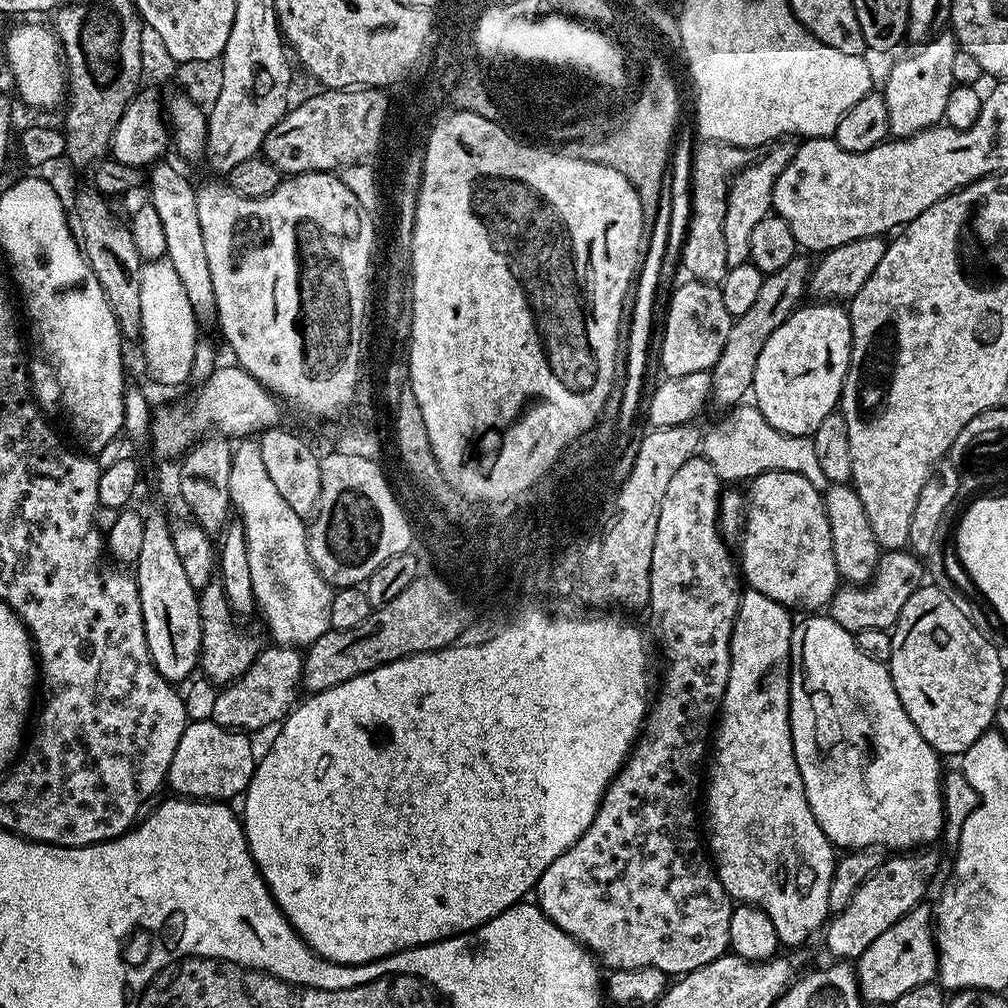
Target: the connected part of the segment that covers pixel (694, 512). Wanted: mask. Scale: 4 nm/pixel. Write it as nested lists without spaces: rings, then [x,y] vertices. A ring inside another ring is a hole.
[[[697,454],[697,455],[695,455],[695,456],[691,456],[691,457],[690,457],[690,459],[688,459],[688,461],[687,461],[687,462],[685,462],[685,463],[684,463],[684,465],[683,465],[683,466],[682,466],[682,467],[681,467],[681,468],[680,468],[680,469],[678,469],[678,471],[676,471],[676,472],[675,472],[675,474],[674,474],[674,479],[673,479],[673,480],[671,480],[671,482],[670,482],[670,487],[668,487],[668,488],[667,488],[667,490],[666,490],[666,499],[665,499],[665,500],[664,500],[664,501],[662,501],[662,510],[661,510],[661,512],[659,512],[659,514],[658,514],[658,534],[657,534],[657,535],[656,535],[656,537],[655,537],[655,538],[654,538],[654,558],[650,558],[650,594],[649,594],[649,595],[648,595],[648,602],[647,602],[647,607],[648,607],[648,608],[649,608],[649,609],[651,609],[651,608],[652,608],[652,632],[653,632],[653,633],[652,633],[652,632],[651,632],[651,635],[652,635],[652,636],[653,636],[653,637],[654,637],[654,640],[655,640],[655,636],[654,636],[654,635],[656,635],[656,640],[657,640],[657,642],[658,642],[658,643],[660,643],[660,648],[661,648],[661,650],[662,650],[662,651],[664,651],[664,656],[665,656],[665,658],[666,658],[666,659],[668,659],[668,665],[666,665],[666,666],[665,666],[665,668],[664,668],[664,681],[662,681],[662,682],[661,682],[661,684],[660,684],[660,681],[659,681],[659,684],[658,684],[658,691],[657,691],[657,692],[656,692],[656,693],[655,693],[655,696],[654,696],[654,699],[653,699],[653,700],[652,700],[652,701],[651,701],[651,704],[650,704],[650,707],[649,707],[649,710],[648,710],[648,719],[647,719],[647,720],[645,720],[645,722],[644,722],[644,727],[643,727],[643,729],[642,729],[642,731],[641,731],[641,733],[640,733],[640,735],[639,735],[639,737],[638,737],[638,739],[637,739],[637,741],[636,741],[636,743],[635,743],[635,744],[633,744],[633,745],[632,745],[632,750],[631,750],[631,753],[630,753],[630,755],[629,755],[629,758],[628,758],[628,760],[627,760],[627,762],[626,762],[626,763],[624,763],[624,764],[623,764],[623,766],[622,766],[622,767],[621,767],[621,768],[620,768],[620,772],[619,772],[619,774],[617,774],[617,776],[616,776],[616,777],[614,777],[614,779],[613,779],[613,780],[612,780],[612,781],[611,781],[611,782],[610,782],[610,786],[609,786],[609,787],[608,787],[608,788],[607,788],[607,790],[605,790],[605,791],[604,791],[604,797],[603,797],[603,798],[601,798],[601,799],[600,799],[600,809],[599,809],[599,810],[598,810],[598,814],[594,814],[594,822],[590,822],[590,826],[589,826],[589,827],[588,827],[588,829],[587,829],[587,830],[586,830],[586,834],[582,834],[582,838],[578,838],[578,842],[574,842],[574,846],[570,846],[570,847],[569,847],[569,848],[568,848],[568,849],[567,849],[567,850],[565,850],[565,852],[564,852],[564,853],[562,853],[562,855],[561,855],[561,856],[559,856],[559,857],[558,857],[558,858],[554,858],[554,862],[550,862],[550,866],[546,866],[546,870],[545,870],[545,871],[544,871],[544,873],[543,873],[543,874],[542,874],[542,878],[541,878],[541,879],[540,879],[540,880],[539,880],[539,882],[537,882],[537,884],[536,884],[536,887],[535,887],[535,889],[534,889],[534,900],[535,900],[535,903],[537,903],[537,904],[539,904],[539,905],[540,905],[540,909],[542,909],[542,910],[543,910],[543,912],[544,912],[544,913],[545,913],[545,914],[547,914],[547,916],[549,916],[549,917],[550,917],[550,918],[551,918],[551,920],[553,920],[553,921],[554,921],[554,923],[556,923],[556,925],[558,925],[558,927],[560,927],[560,928],[561,928],[561,929],[562,929],[562,931],[563,931],[563,932],[565,932],[565,934],[567,934],[567,935],[568,935],[568,936],[570,936],[570,937],[572,937],[572,939],[574,939],[574,940],[578,940],[578,941],[580,941],[580,943],[581,943],[581,944],[583,944],[583,945],[584,945],[584,947],[585,947],[585,948],[587,948],[587,949],[588,949],[588,951],[589,951],[589,952],[591,952],[591,953],[593,953],[593,954],[594,954],[594,955],[595,955],[595,957],[596,957],[596,959],[597,959],[597,961],[599,961],[599,963],[600,963],[600,964],[601,964],[601,965],[603,965],[603,967],[604,967],[604,968],[605,968],[605,969],[608,969],[608,970],[615,970],[615,969],[618,969],[618,968],[657,968],[657,969],[658,969],[658,970],[662,970],[662,971],[663,971],[663,972],[665,972],[665,973],[666,973],[666,974],[683,974],[683,973],[685,973],[685,972],[693,972],[693,971],[694,971],[694,970],[698,970],[698,966],[706,966],[706,962],[714,962],[714,961],[715,961],[715,960],[716,960],[716,959],[718,959],[718,958],[719,958],[719,957],[720,957],[720,956],[723,956],[723,955],[725,955],[725,953],[727,953],[727,952],[728,952],[728,951],[729,951],[729,947],[728,947],[728,939],[729,939],[729,938],[730,938],[730,918],[731,918],[731,917],[732,917],[732,910],[733,910],[733,907],[734,907],[734,901],[733,901],[733,899],[732,899],[732,897],[731,897],[731,896],[729,896],[729,895],[728,895],[728,892],[727,892],[727,891],[726,891],[726,889],[725,889],[725,888],[724,888],[724,887],[723,887],[723,886],[722,886],[722,882],[721,882],[721,881],[720,881],[720,879],[719,879],[719,878],[717,878],[717,876],[716,876],[716,870],[715,870],[715,867],[714,867],[714,865],[713,865],[713,863],[712,863],[712,861],[711,861],[711,859],[710,859],[710,856],[709,856],[709,853],[708,853],[708,852],[707,852],[707,851],[706,851],[706,848],[705,848],[705,845],[704,845],[704,844],[703,844],[703,843],[702,843],[702,840],[701,840],[701,837],[700,837],[700,840],[699,840],[699,838],[698,838],[698,837],[696,837],[696,799],[698,799],[698,798],[699,798],[699,796],[700,796],[700,799],[701,799],[701,796],[702,796],[702,776],[701,776],[701,772],[702,772],[702,765],[703,765],[703,764],[704,764],[704,763],[705,763],[705,760],[706,760],[706,757],[707,757],[707,756],[708,756],[708,755],[709,755],[709,752],[710,752],[710,737],[711,737],[711,736],[712,736],[712,735],[713,735],[713,732],[714,732],[714,721],[715,721],[715,720],[716,720],[716,719],[717,719],[717,716],[718,716],[718,713],[719,713],[719,710],[720,710],[720,703],[722,703],[722,701],[723,701],[723,700],[724,700],[724,695],[725,695],[725,694],[726,694],[726,686],[727,686],[727,685],[728,685],[728,679],[729,679],[729,678],[730,678],[730,662],[731,662],[731,661],[732,661],[732,655],[731,655],[731,654],[730,654],[730,638],[731,638],[731,637],[732,637],[732,631],[733,631],[733,630],[734,630],[734,622],[735,622],[735,621],[736,621],[736,615],[737,615],[737,614],[738,614],[738,606],[739,606],[739,605],[740,605],[740,598],[741,598],[741,595],[742,595],[742,572],[741,572],[741,569],[740,569],[740,568],[739,568],[739,567],[738,567],[738,564],[737,564],[737,561],[736,561],[736,560],[735,560],[735,559],[734,559],[734,552],[733,552],[733,549],[732,549],[732,552],[731,552],[731,550],[730,550],[730,549],[728,549],[728,546],[730,546],[730,544],[729,544],[729,541],[728,541],[728,540],[727,540],[727,539],[725,539],[725,538],[724,538],[724,536],[722,536],[722,535],[721,535],[721,530],[720,530],[720,522],[719,522],[719,504],[720,504],[720,498],[721,498],[721,493],[722,493],[722,481],[721,481],[721,479],[720,479],[720,476],[719,476],[719,475],[718,475],[718,473],[716,473],[716,471],[715,471],[715,470],[714,470],[714,466],[712,466],[712,465],[711,465],[711,464],[710,464],[710,462],[709,462],[709,461],[708,461],[708,460],[705,460],[705,459],[704,459],[704,457],[703,457],[703,455],[700,455],[700,454]]]

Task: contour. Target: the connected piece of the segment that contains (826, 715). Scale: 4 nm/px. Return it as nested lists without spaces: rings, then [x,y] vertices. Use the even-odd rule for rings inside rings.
[[[812,614],[808,621],[805,622],[804,628],[800,626],[793,627],[792,630],[792,681],[790,682],[790,730],[792,731],[792,741],[794,742],[794,758],[798,762],[798,770],[802,774],[802,782],[806,790],[806,802],[810,802],[810,810],[814,814],[814,818],[818,822],[818,826],[822,826],[822,830],[826,834],[826,838],[837,849],[840,850],[876,850],[880,848],[892,848],[888,850],[920,850],[925,846],[932,846],[935,840],[941,839],[944,830],[944,793],[942,791],[942,757],[930,746],[930,742],[926,742],[926,738],[922,738],[922,734],[918,734],[918,726],[914,726],[914,722],[910,722],[910,714],[906,714],[906,710],[902,706],[902,702],[898,702],[898,694],[894,690],[894,682],[888,673],[887,664],[879,664],[874,662],[874,658],[870,658],[866,654],[862,654],[862,650],[856,644],[856,637],[853,633],[847,632],[842,626],[838,626],[838,622],[832,620],[828,614]]]

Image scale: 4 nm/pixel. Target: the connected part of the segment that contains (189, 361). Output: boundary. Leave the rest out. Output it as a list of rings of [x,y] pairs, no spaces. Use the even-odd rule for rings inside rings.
[[[167,258],[163,260],[149,260],[140,269],[142,278],[142,330],[140,340],[144,344],[144,360],[148,363],[148,372],[160,384],[188,384],[191,381],[191,367],[194,361],[195,346],[198,339],[198,321],[194,310],[190,310],[190,298],[186,296],[186,289],[181,279],[170,266]]]

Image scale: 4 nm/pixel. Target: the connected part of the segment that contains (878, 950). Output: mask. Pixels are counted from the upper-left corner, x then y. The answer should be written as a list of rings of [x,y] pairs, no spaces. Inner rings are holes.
[[[921,906],[910,910],[886,934],[878,934],[854,964],[861,997],[876,1004],[895,1005],[906,990],[933,983],[938,976],[938,953],[934,939],[934,912]]]

